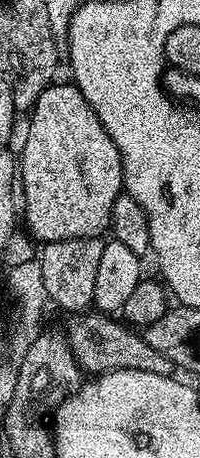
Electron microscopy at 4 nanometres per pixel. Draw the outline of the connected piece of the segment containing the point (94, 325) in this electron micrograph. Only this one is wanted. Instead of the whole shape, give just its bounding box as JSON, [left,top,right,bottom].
[67,312,174,376]

